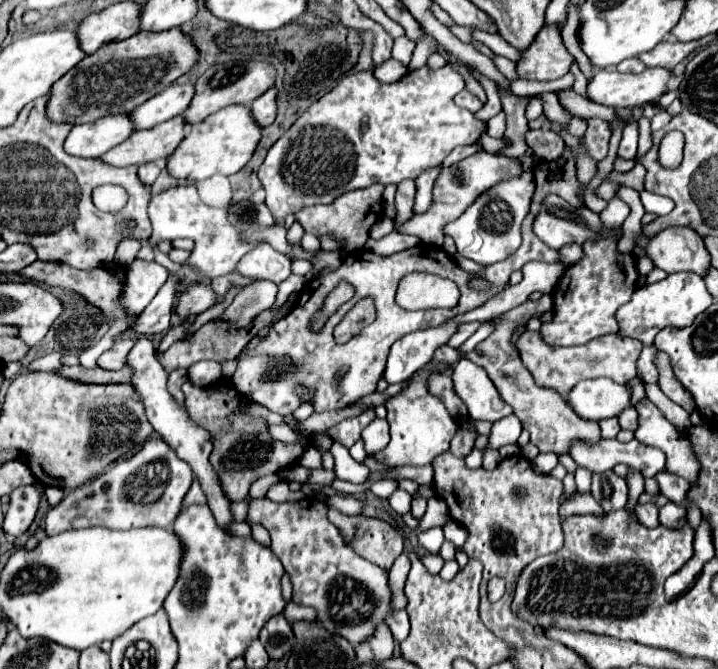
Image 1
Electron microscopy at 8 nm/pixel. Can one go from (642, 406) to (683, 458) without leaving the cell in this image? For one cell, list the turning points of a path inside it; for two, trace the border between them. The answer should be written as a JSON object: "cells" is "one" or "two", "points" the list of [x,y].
{"cells":"one","points":[[654,413],[666,445],[677,446]]}

